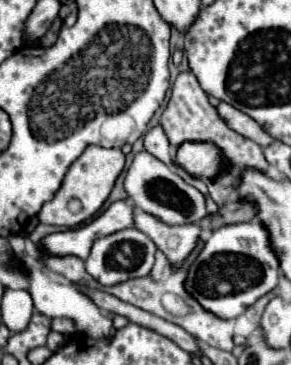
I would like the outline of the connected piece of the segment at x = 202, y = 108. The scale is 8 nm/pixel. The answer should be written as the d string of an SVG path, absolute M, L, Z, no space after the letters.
M180 73L172 85L172 95L170 95L170 101L162 113L162 119L160 119L172 147L176 149L178 143L184 143L184 141L212 141L216 143L224 157L230 159L232 163L232 171L228 173L222 173L216 181L210 181L208 183L208 189L210 189L210 195L212 199L220 205L224 201L224 197L228 197L232 191L236 191L238 187L238 173L240 169L244 167L252 167L252 169L260 169L260 171L266 171L268 169L268 163L262 155L262 149L260 145L256 145L254 141L238 135L236 131L232 131L216 113L216 109L208 103L208 95L204 93L204 89L200 87L198 79L192 75L192 73Z

